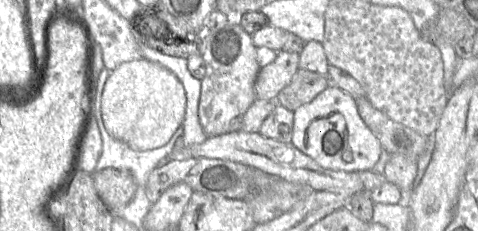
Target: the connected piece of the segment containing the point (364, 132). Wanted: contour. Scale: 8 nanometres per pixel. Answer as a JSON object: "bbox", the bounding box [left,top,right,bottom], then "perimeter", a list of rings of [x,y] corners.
{"bbox":[290,86,383,172],"perimeter":[[[328,86],[293,113],[290,142],[322,167],[344,172],[371,170],[383,151],[379,140],[359,115],[355,99],[336,86]]]}

